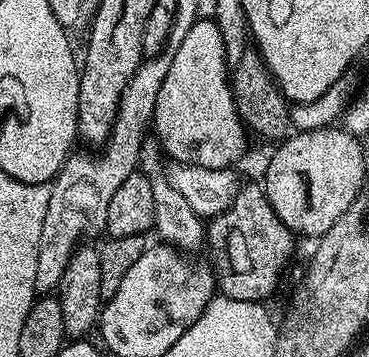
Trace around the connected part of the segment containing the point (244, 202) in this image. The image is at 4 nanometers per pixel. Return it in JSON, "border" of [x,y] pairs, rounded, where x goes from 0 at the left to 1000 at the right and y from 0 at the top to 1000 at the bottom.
{"border":[[[661,513],[626,574],[599,602],[569,608],[556,639],[556,683],[572,692],[591,815],[645,840],[721,843],[721,829],[743,824],[799,706],[799,675],[802,655],[778,639],[724,560],[715,518]]]}

